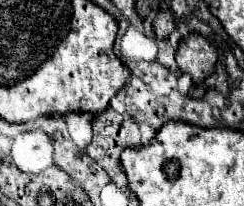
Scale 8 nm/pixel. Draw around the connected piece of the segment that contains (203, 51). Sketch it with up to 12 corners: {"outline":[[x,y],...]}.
{"outline":[[205,36],[181,38],[175,60],[201,84],[215,68],[217,50]]}

